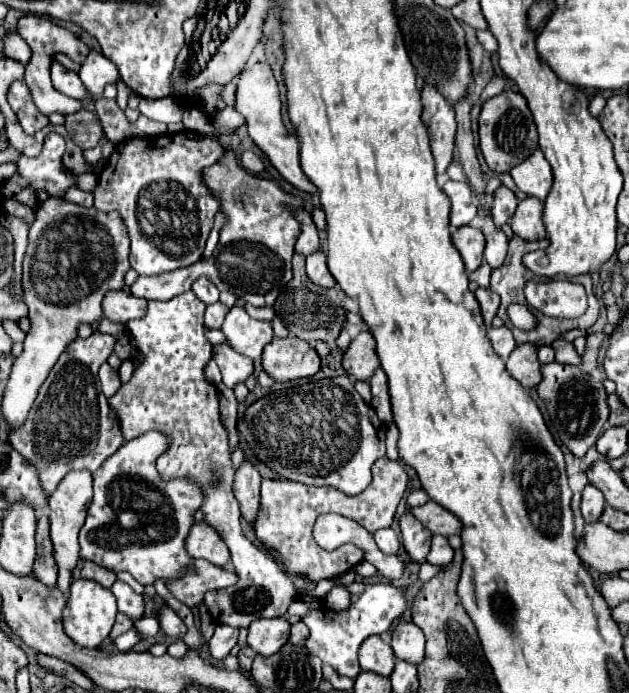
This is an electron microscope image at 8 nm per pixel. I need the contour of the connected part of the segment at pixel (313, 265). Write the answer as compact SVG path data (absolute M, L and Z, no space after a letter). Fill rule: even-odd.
M322 251L306 257L306 273L308 273L310 281L320 287L334 287L336 285L334 277L330 275L330 271L326 267L326 255Z

